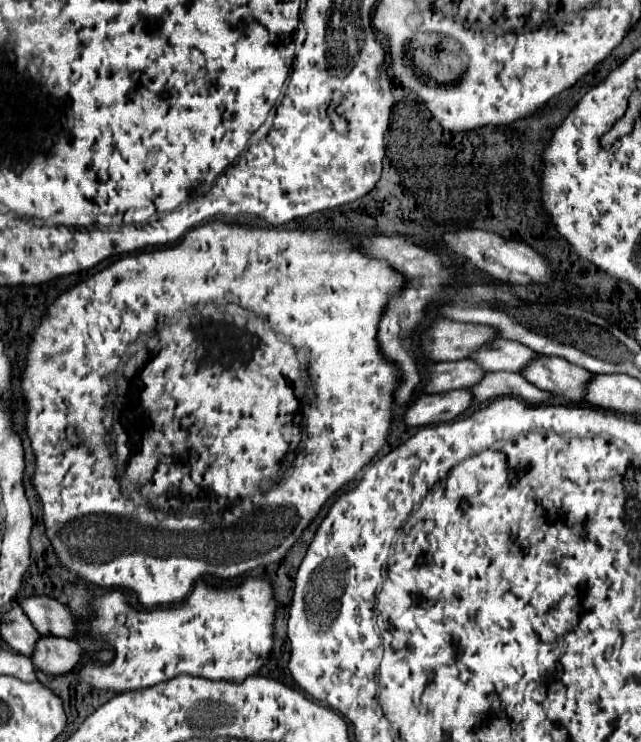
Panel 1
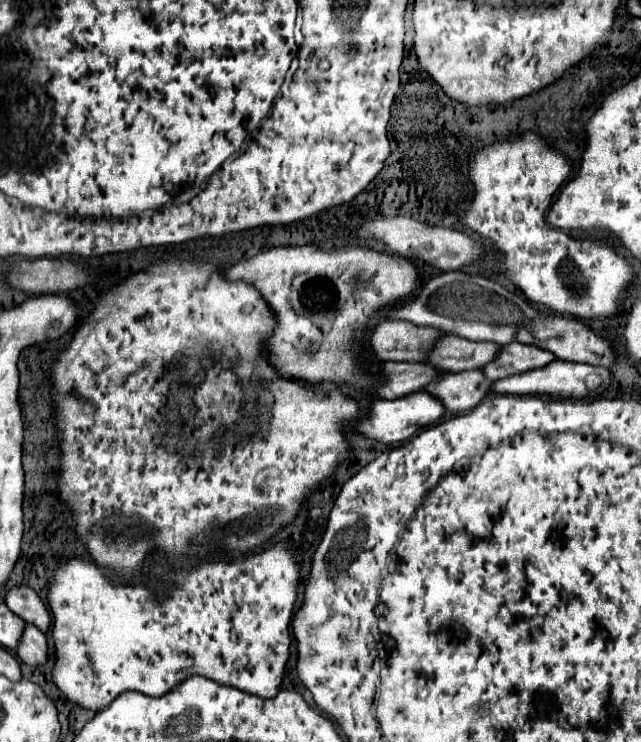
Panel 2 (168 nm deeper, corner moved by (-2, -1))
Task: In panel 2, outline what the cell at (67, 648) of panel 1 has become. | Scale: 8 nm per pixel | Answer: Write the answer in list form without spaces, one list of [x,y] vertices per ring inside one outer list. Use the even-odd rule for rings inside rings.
[[[27,624],[23,638],[19,642],[19,648],[17,648],[17,656],[29,666],[43,666],[47,662],[47,638],[45,638],[45,634],[39,628]]]

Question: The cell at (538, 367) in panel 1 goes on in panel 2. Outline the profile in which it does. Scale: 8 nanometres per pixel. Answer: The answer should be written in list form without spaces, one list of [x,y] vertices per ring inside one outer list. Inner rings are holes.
[[[511,342],[511,344],[501,346],[499,358],[495,358],[495,362],[487,364],[483,368],[483,374],[487,378],[501,380],[501,378],[509,378],[513,374],[539,370],[539,368],[547,366],[549,362],[553,362],[553,360],[557,360],[555,354],[551,354],[551,352],[543,350],[543,348]]]

